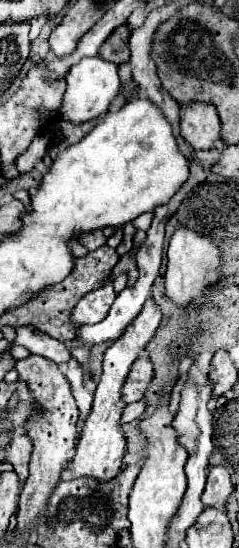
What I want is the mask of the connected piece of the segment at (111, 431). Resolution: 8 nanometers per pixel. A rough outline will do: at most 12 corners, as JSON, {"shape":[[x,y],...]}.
{"shape":[[150,298],[106,350],[70,470],[114,478],[126,454],[122,386],[160,326]]}

